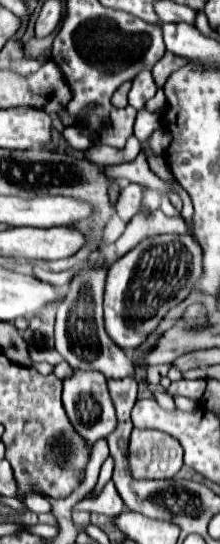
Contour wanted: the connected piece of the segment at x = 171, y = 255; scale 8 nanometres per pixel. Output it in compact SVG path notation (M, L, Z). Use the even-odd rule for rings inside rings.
M157 235L143 239L107 271L105 283L105 331L121 349L139 347L165 313L181 303L201 275L201 247L189 235ZM129 311L133 311L133 321Z

